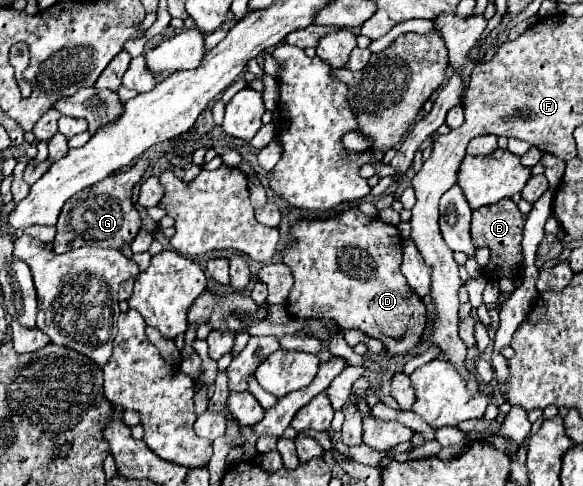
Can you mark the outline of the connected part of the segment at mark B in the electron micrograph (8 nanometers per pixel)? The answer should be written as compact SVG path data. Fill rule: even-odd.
M512 199L506 201L498 201L494 205L476 209L472 213L472 241L476 247L486 245L490 249L490 261L482 267L482 275L490 281L498 281L502 277L508 277L512 281L516 281L520 277L522 271L522 231L524 231L524 223L526 223L528 215L520 213L516 203Z

